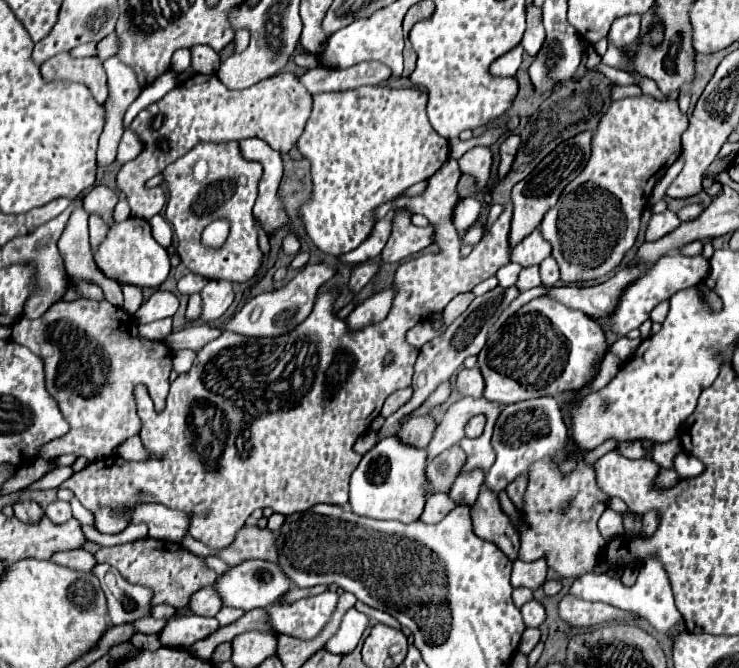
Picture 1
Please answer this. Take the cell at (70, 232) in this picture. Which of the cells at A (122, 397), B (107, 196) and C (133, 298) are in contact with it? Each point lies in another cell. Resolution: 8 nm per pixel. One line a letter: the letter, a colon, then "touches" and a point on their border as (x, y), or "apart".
A: touches (113, 303)
B: touches (85, 210)
C: touches (122, 294)

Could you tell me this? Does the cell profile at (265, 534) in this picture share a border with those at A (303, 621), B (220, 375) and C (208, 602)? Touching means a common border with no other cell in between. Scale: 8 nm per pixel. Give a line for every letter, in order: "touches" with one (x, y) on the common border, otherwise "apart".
A: apart
B: touches (234, 537)
C: apart

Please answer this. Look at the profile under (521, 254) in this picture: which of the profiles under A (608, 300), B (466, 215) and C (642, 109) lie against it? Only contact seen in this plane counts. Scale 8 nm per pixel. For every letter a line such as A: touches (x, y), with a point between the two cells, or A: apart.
A: apart
B: apart
C: touches (546, 240)

